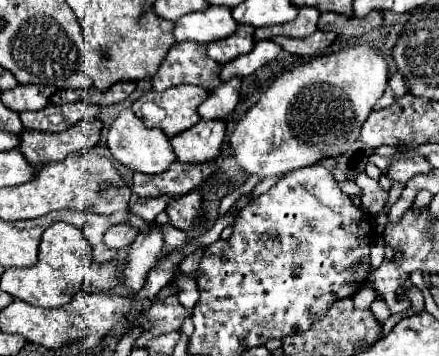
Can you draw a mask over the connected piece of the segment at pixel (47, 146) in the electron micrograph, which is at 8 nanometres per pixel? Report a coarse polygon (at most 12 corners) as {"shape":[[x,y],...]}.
{"shape":[[101,121],[63,133],[19,133],[29,165],[61,161],[97,145]]}

